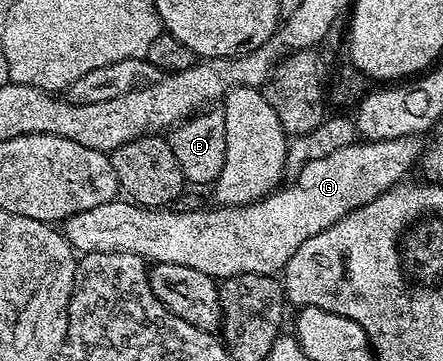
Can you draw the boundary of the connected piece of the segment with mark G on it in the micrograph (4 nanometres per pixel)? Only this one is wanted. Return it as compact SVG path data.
M418 135L399 136L395 140L383 140L382 142L370 142L368 140L354 141L352 146L344 146L335 152L331 152L331 156L323 156L319 159L313 159L308 162L304 168L292 179L293 182L289 187L278 188L271 194L265 195L264 198L250 202L248 204L221 204L218 210L195 210L199 208L185 208L189 210L173 210L177 208L154 208L151 206L139 206L136 202L128 200L114 200L107 204L98 204L95 208L87 208L81 210L78 214L72 214L70 218L66 218L63 223L63 233L65 239L69 241L70 246L78 255L86 254L106 254L107 252L131 252L138 254L140 258L148 260L150 263L166 262L167 264L183 264L186 268L195 268L195 272L207 272L207 276L218 280L230 278L231 276L239 276L240 274L271 274L276 275L277 270L284 271L288 267L291 256L301 247L305 241L311 236L315 236L319 232L323 232L327 228L331 228L340 218L346 218L352 210L358 210L360 206L367 205L371 200L375 200L385 190L390 190L393 186L398 185L402 181L401 178L413 165L418 165L419 159L423 154L423 142Z

